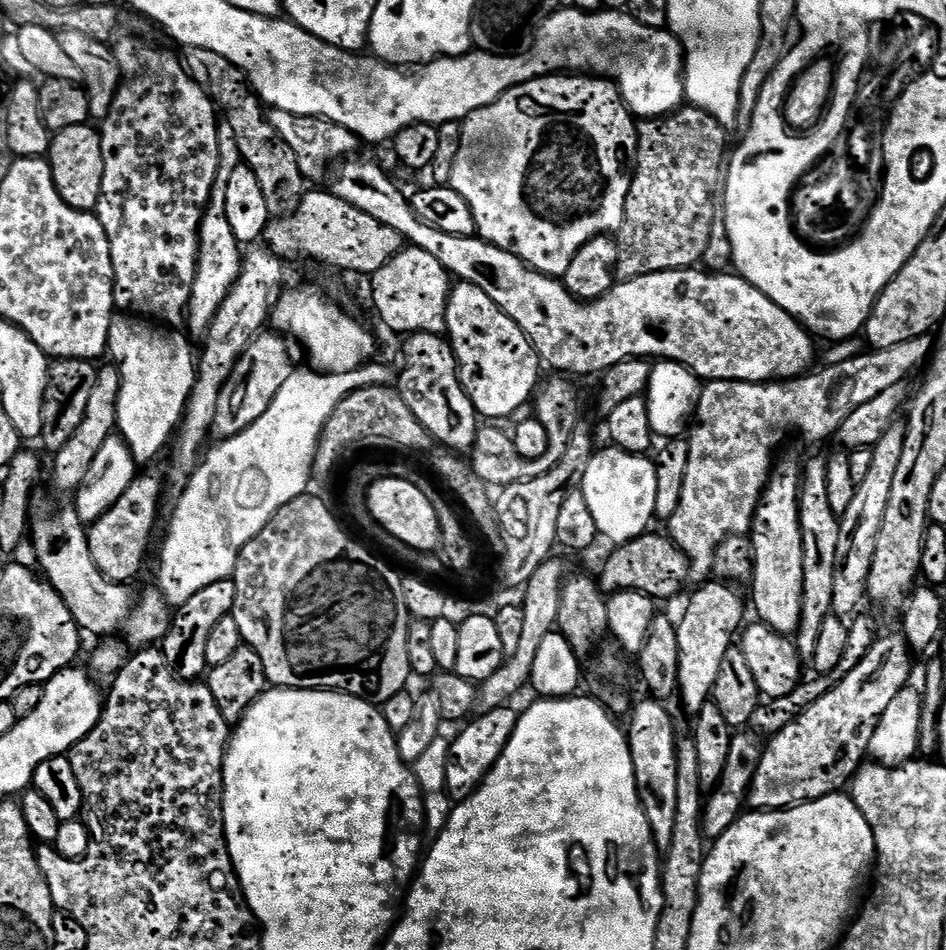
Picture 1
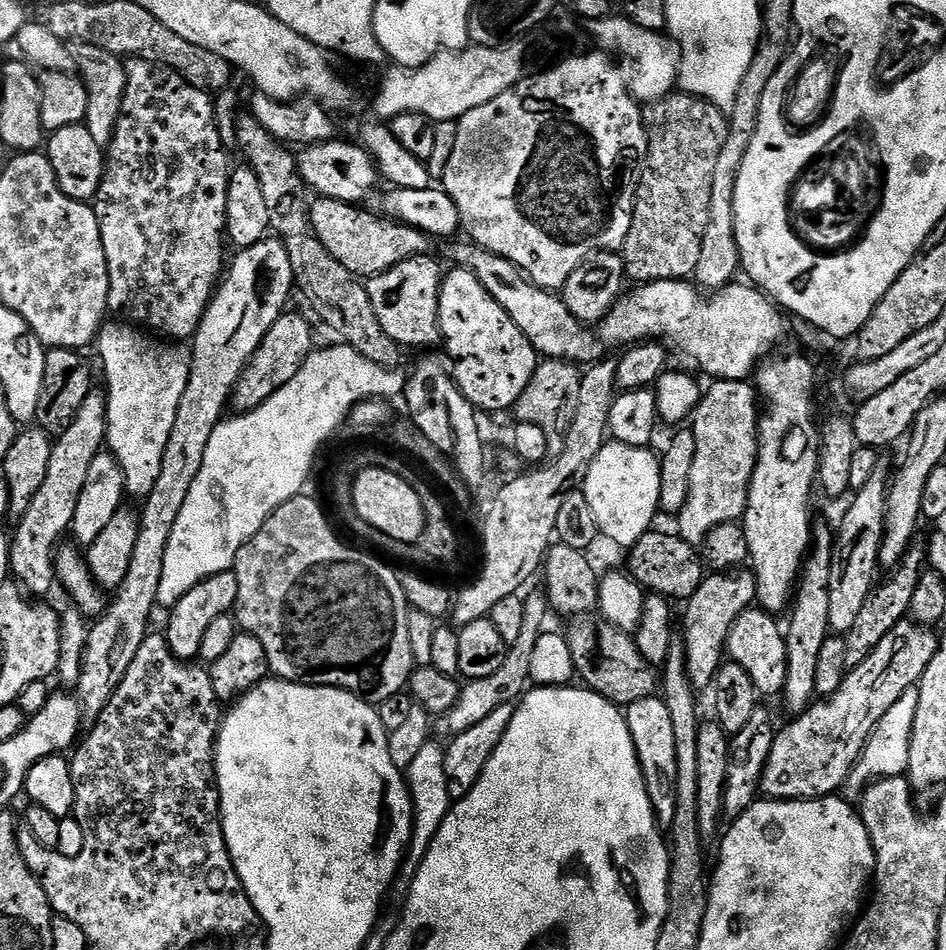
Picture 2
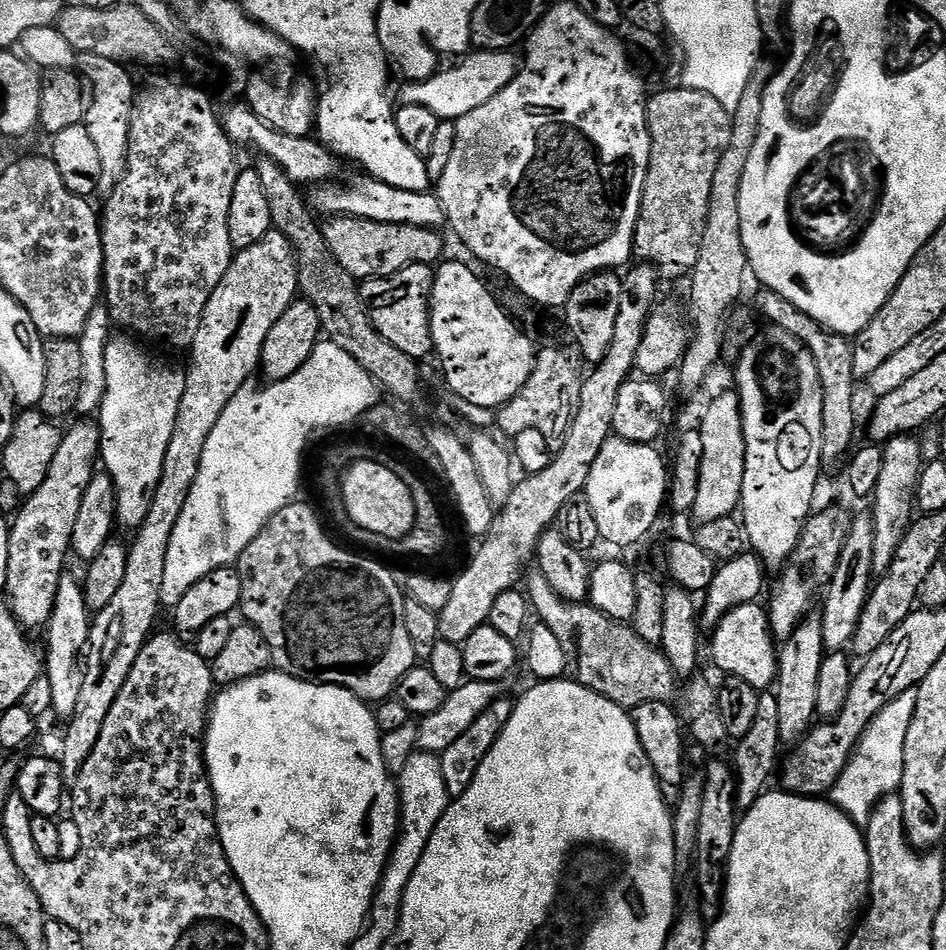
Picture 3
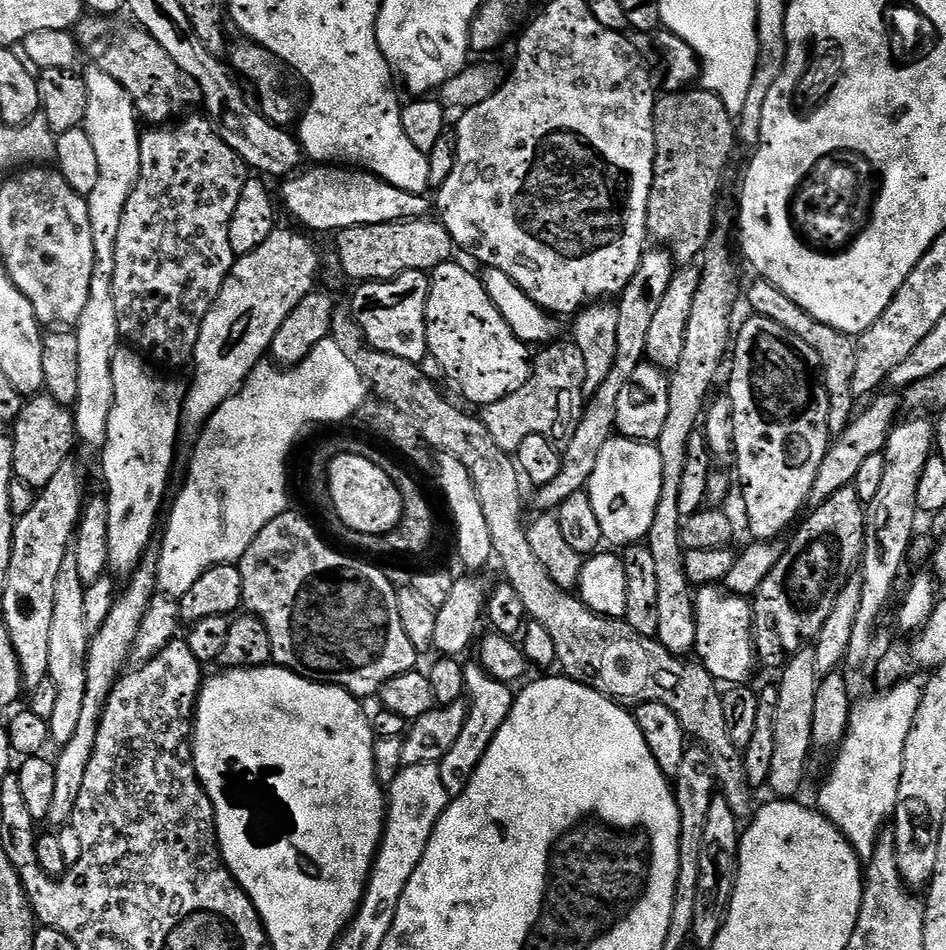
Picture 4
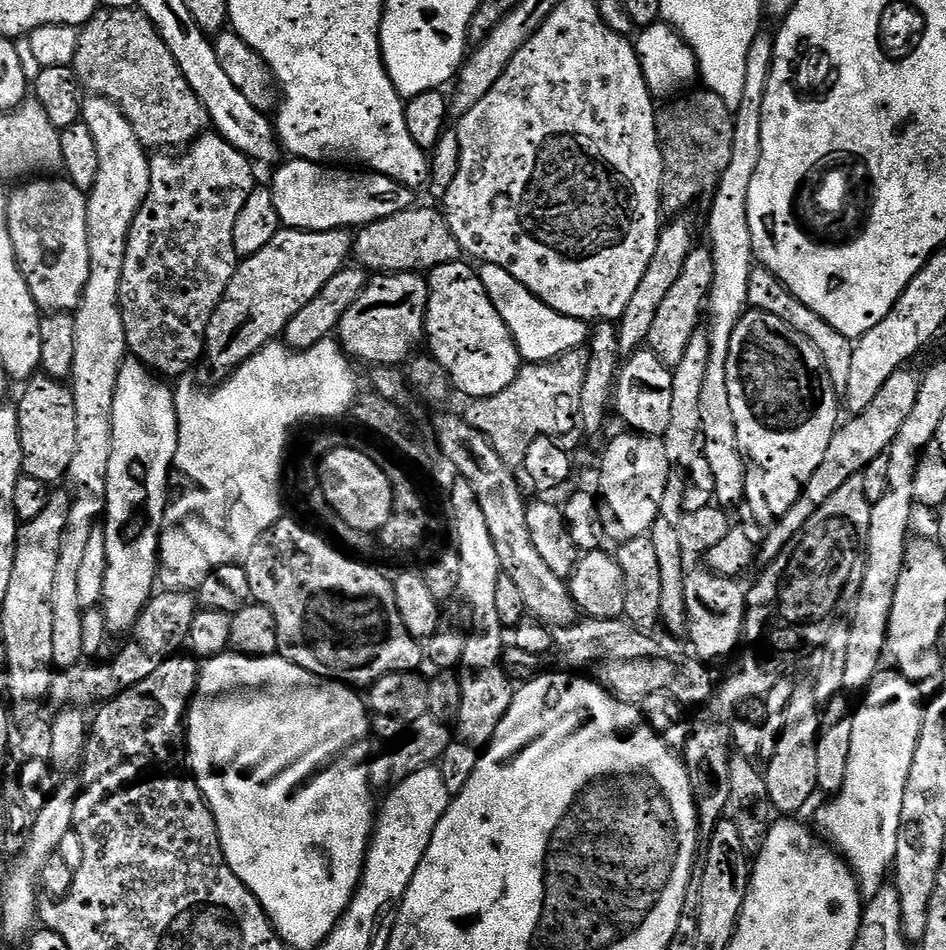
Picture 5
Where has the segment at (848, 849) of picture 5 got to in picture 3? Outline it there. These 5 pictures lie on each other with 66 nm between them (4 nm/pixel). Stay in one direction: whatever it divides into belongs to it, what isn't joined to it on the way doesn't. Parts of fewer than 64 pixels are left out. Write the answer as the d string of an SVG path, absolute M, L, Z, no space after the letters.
M911 688L894 698L894 702L887 704L860 735L860 741L856 743L848 765L833 786L831 803L842 809L855 824L867 825L877 804L899 789L904 769L902 750L906 750L906 730L910 730L910 718L914 718L914 706L917 702L916 688Z

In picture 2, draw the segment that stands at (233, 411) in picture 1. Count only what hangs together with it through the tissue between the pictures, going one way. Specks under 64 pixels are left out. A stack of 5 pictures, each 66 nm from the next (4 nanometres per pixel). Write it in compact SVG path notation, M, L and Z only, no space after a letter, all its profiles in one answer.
M285 311L284 315L276 319L274 326L270 326L266 338L262 338L258 350L252 355L252 361L240 376L230 401L231 407L236 407L237 413L251 412L259 404L270 399L279 388L286 386L286 382L290 382L290 378L294 378L294 374L298 374L306 358L314 351L312 328L308 325L307 318L292 311Z

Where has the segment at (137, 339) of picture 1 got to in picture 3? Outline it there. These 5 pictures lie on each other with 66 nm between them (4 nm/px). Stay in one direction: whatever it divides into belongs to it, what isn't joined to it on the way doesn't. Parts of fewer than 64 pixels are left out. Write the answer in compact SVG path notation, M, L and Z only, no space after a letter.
M124 334L116 335L109 339L106 346L106 391L98 413L100 460L116 486L117 521L121 525L125 524L130 530L136 530L143 523L146 514L150 514L150 502L154 502L154 490L158 490L158 482L162 478L166 446L170 446L170 438L174 434L174 422L178 418L178 406L182 402L188 377L181 369L179 372L178 369L155 360L150 353L143 352L135 344L135 339Z

